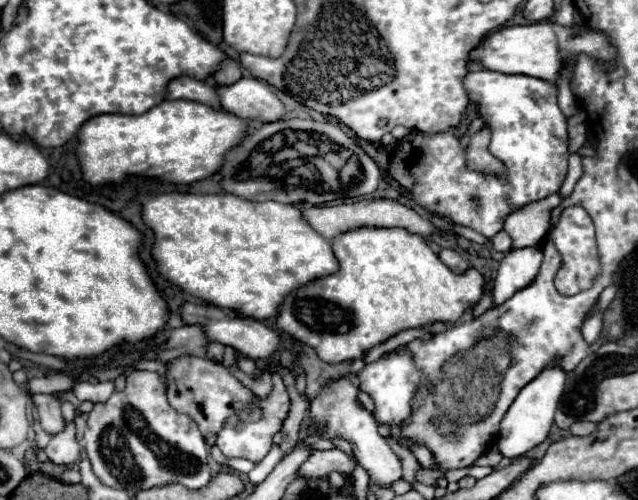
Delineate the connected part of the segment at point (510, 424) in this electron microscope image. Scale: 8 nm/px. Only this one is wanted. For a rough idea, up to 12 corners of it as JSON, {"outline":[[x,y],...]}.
{"outline":[[548,367],[500,421],[498,449],[522,457],[548,437],[566,373]]}

